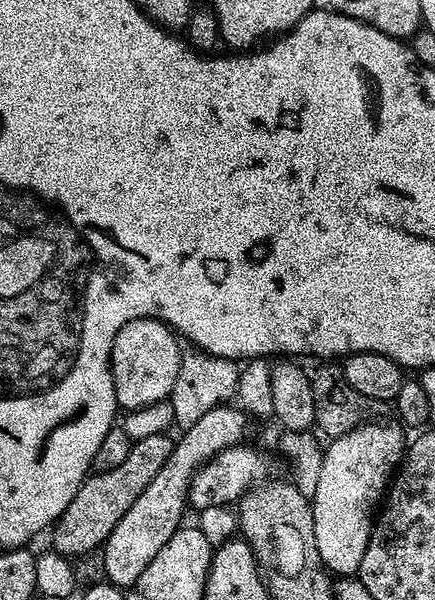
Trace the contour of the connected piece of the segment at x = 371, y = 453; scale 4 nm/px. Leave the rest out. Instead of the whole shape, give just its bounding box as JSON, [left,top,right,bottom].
[312,423,404,578]

